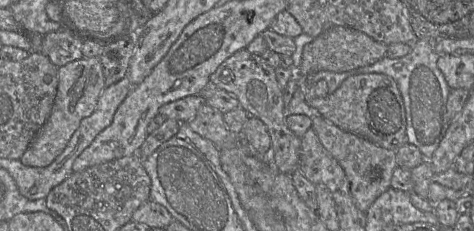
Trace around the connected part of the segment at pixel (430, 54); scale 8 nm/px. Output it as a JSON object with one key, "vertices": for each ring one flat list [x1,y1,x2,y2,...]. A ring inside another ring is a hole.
{"vertices":[[419,39,411,51,403,57,389,58,385,56,373,64,345,72,319,71,310,75,307,78,307,83,311,86,323,79,328,84,328,93,331,94,338,89,345,79,352,75,381,73,390,76,396,81,404,101,407,120,407,142,418,147,425,160,429,161,452,122,449,120,446,109,451,89,443,73,438,68,437,61,439,56,433,48,433,42]]}

